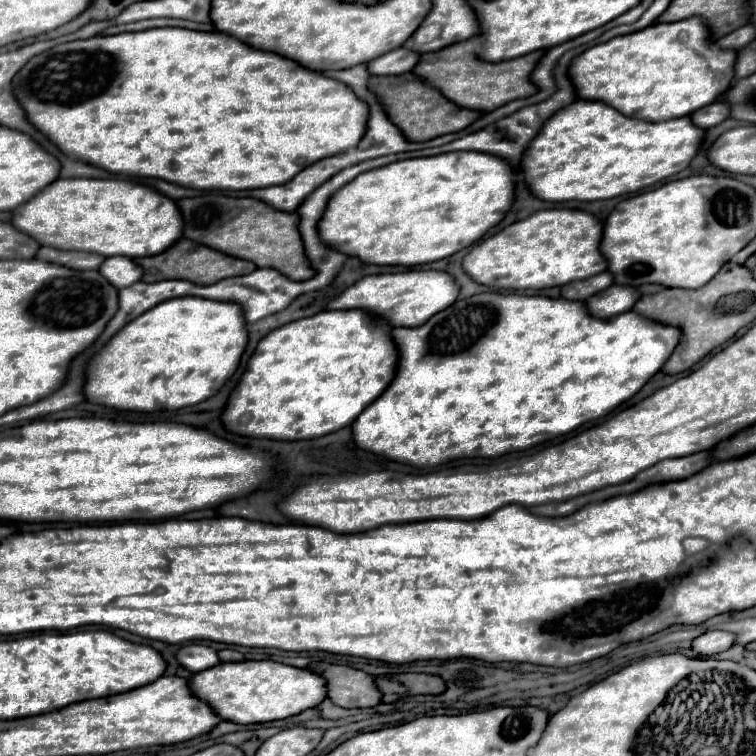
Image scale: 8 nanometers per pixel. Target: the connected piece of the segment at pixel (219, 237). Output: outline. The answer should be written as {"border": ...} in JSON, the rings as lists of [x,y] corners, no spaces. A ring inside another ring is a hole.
{"border":[[[203,194],[181,198],[177,206],[183,216],[183,236],[219,250],[233,258],[251,260],[257,268],[273,268],[289,280],[307,280],[315,274],[297,230],[297,214],[279,212],[255,198],[231,198],[221,194]]]}

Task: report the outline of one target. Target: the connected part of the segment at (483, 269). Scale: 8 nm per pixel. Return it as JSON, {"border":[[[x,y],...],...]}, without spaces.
{"border":[[[569,208],[539,210],[471,248],[463,258],[463,270],[477,284],[489,288],[543,290],[565,286],[567,282],[591,278],[607,270],[607,260],[599,252],[601,234],[603,224],[589,212]]]}

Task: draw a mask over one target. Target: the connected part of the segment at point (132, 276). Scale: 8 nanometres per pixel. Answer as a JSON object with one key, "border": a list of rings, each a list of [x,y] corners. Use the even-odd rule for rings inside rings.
{"border":[[[111,256],[105,258],[103,266],[99,268],[99,274],[103,274],[103,278],[111,282],[111,286],[121,290],[141,278],[141,268],[135,266],[135,262],[127,256]]]}

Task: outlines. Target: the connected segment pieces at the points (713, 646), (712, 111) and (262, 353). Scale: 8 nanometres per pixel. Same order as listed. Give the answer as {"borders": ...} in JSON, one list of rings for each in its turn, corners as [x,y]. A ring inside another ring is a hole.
{"borders":[[[[715,630],[715,632],[705,632],[701,634],[699,638],[693,640],[691,648],[699,654],[699,656],[713,656],[713,654],[719,654],[727,648],[731,648],[733,644],[733,636],[729,632],[721,632],[721,630]]],[[[713,102],[713,104],[703,106],[701,110],[689,114],[691,122],[693,122],[695,126],[703,128],[703,130],[717,126],[717,124],[723,122],[727,116],[729,116],[729,108],[727,108],[727,104],[723,104],[723,102]]],[[[333,310],[333,312],[319,312],[311,318],[303,318],[303,320],[295,320],[291,324],[285,324],[273,332],[269,332],[255,348],[255,352],[251,354],[251,358],[247,360],[245,372],[239,378],[239,384],[233,388],[233,392],[229,394],[229,400],[225,404],[225,410],[221,414],[221,424],[225,426],[227,432],[239,434],[239,436],[247,436],[247,438],[267,438],[267,440],[311,440],[311,438],[319,438],[331,432],[337,432],[345,426],[349,426],[363,408],[367,408],[393,380],[395,376],[395,368],[397,368],[397,348],[395,342],[391,338],[391,326],[387,326],[387,322],[379,322],[377,318],[371,318],[369,314],[365,314],[363,310]]]]}

